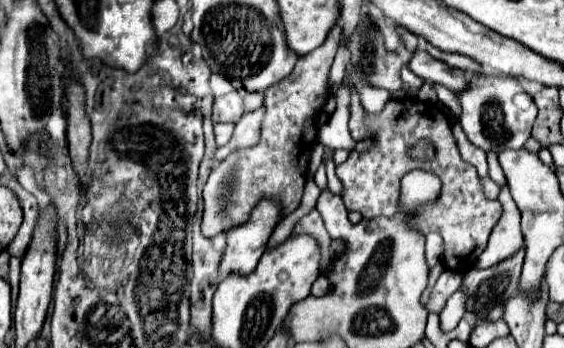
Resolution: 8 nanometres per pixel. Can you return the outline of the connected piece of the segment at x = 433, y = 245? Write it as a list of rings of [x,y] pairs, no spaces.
[[[438,233],[426,235],[426,263],[428,263],[428,267],[434,267],[440,263],[442,251],[444,251],[444,245],[442,245],[440,235]]]

